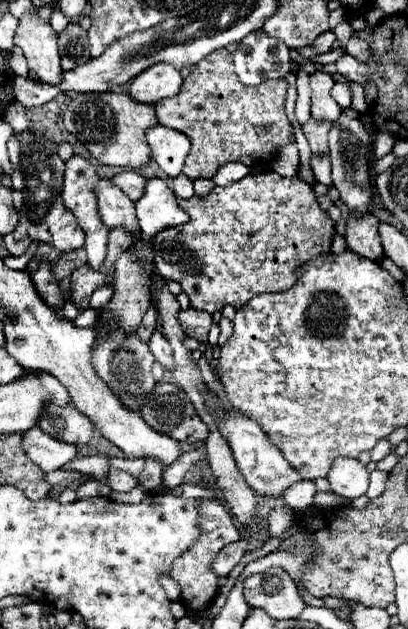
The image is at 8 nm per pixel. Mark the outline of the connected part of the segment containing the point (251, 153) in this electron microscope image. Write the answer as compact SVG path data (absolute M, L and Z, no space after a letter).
M224 48L202 58L184 80L182 92L156 104L158 122L190 138L192 148L182 172L198 180L212 178L228 162L242 162L250 168L268 164L286 144L294 142L292 124L284 114L286 88L286 80L266 80L260 86L242 84L234 72L232 54Z

